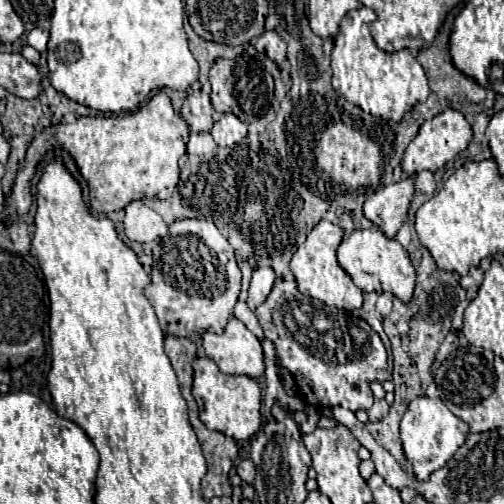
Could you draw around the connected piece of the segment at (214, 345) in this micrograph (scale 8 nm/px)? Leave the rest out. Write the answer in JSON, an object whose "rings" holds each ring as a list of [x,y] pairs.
{"rings":[[[230,317],[224,333],[202,333],[202,347],[222,373],[260,377],[264,373],[262,345],[242,321]]]}

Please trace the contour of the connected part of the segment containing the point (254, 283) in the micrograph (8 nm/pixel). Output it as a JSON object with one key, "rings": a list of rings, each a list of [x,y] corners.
{"rings":[[[258,267],[252,275],[250,287],[248,287],[248,307],[256,309],[260,303],[264,303],[264,299],[268,297],[272,285],[274,285],[276,273],[272,271],[272,267]]]}

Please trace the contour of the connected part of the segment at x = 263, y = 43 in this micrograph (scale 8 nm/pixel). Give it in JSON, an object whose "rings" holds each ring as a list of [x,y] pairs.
{"rings":[[[264,31],[255,39],[254,47],[258,52],[266,53],[276,63],[280,63],[286,57],[287,44],[276,31]]]}

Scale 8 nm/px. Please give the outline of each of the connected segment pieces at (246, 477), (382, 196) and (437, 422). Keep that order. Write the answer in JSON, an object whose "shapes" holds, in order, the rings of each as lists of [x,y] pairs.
{"shapes":[[[[242,459],[238,463],[238,475],[242,477],[242,481],[252,483],[254,481],[254,463],[250,459]]],[[[402,179],[392,185],[380,185],[364,201],[364,217],[384,231],[386,237],[394,237],[402,227],[414,195],[414,181]]],[[[424,395],[424,397],[416,397],[414,401],[410,401],[402,417],[402,423],[400,423],[400,437],[402,437],[406,459],[410,461],[414,475],[418,479],[428,479],[428,475],[444,467],[446,461],[452,459],[456,449],[466,441],[468,425],[460,421],[456,415],[452,415],[440,397]]]]}

